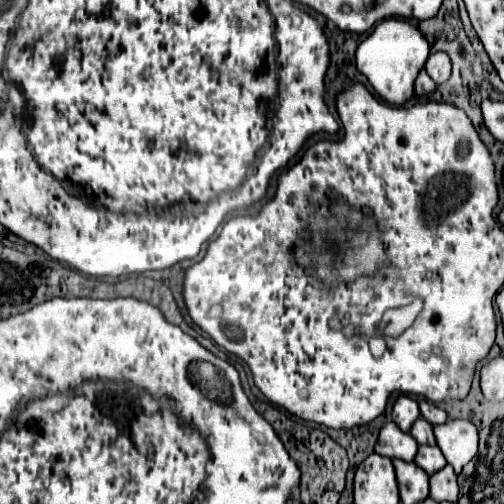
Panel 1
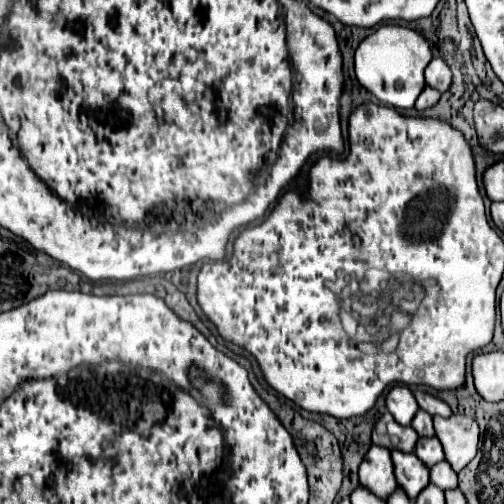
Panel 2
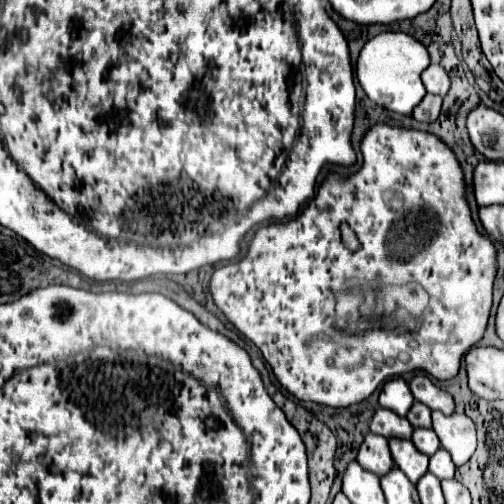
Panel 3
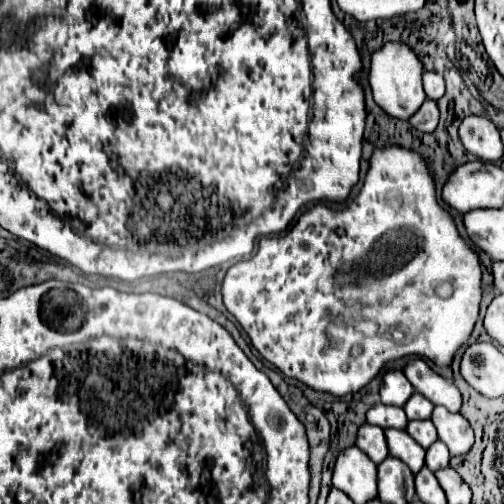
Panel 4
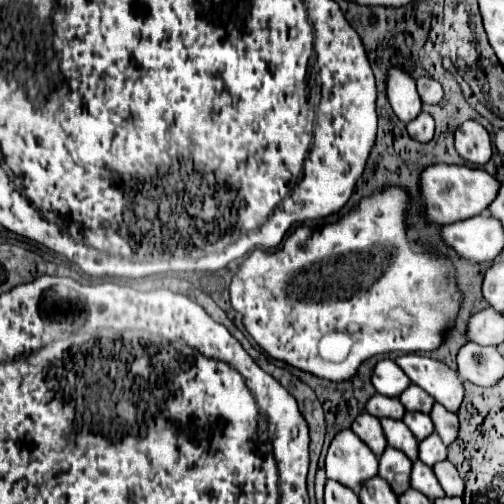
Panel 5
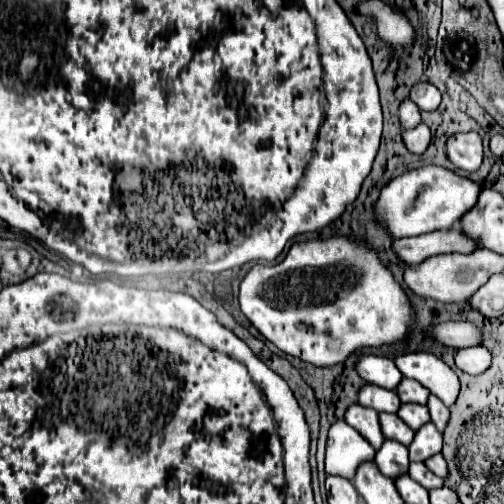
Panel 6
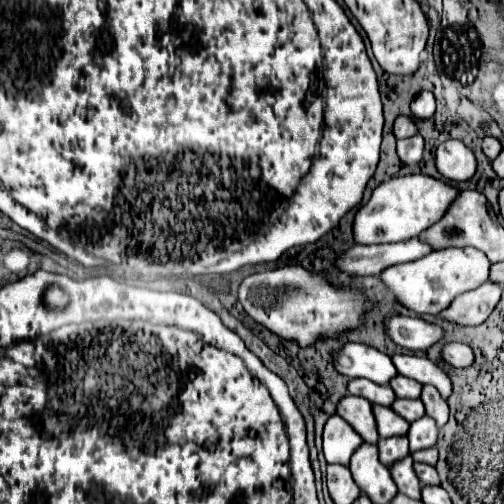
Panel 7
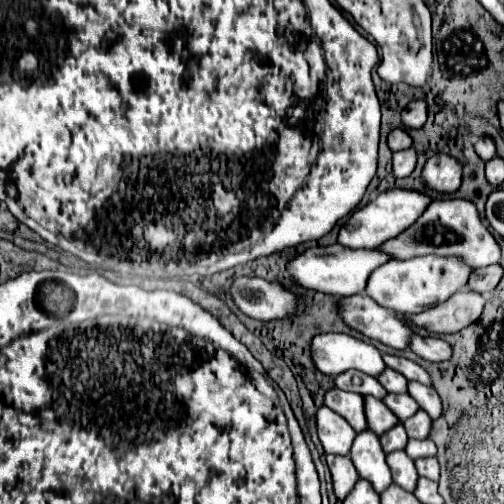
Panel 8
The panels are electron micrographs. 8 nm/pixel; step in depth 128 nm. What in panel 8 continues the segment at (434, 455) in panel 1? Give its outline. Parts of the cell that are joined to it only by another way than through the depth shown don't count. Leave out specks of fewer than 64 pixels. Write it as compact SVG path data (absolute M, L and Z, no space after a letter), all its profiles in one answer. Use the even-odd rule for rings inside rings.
M386 394L382 398L382 402L400 418L400 422L404 422L408 416L412 416L412 412L416 412L416 408L418 408L418 404L408 394Z

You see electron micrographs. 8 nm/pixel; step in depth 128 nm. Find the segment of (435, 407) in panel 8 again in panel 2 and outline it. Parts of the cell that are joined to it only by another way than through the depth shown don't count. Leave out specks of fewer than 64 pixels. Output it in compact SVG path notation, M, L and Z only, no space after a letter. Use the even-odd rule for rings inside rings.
M456 414L450 418L434 416L434 430L444 446L446 460L456 472L460 472L478 452L480 432L476 420Z

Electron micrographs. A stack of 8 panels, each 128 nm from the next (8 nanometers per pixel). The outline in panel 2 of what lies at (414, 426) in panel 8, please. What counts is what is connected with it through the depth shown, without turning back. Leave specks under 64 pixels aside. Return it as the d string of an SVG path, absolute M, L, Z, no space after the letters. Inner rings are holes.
M442 460L442 462L438 462L438 464L434 464L430 468L430 480L442 490L458 486L458 476L456 476L456 472L452 470L452 466L446 460Z

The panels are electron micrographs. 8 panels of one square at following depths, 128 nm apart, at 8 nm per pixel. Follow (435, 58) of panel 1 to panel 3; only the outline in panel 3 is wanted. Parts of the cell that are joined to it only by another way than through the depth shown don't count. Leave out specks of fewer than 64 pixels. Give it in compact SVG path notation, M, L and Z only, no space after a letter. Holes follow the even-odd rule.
M430 64L430 66L422 72L422 82L424 82L428 94L446 96L448 88L450 88L448 74L446 74L446 70L444 70L442 66L438 66L438 64Z

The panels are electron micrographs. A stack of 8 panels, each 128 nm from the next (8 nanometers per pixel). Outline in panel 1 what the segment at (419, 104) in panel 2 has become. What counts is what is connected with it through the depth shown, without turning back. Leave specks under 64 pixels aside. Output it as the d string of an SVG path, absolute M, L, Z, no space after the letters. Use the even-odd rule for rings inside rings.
M422 70L420 72L420 76L416 78L416 96L420 98L420 96L426 96L426 94L432 94L434 90L436 90L436 84L432 82L432 78Z

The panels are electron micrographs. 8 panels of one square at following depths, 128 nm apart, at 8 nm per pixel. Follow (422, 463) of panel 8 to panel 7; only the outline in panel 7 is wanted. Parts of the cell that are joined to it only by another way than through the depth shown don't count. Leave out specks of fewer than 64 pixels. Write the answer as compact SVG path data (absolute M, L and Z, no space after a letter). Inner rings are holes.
M414 462L414 470L416 470L416 476L420 478L420 482L424 484L438 484L438 474L436 474L436 468L430 466L430 464L422 464L422 462Z

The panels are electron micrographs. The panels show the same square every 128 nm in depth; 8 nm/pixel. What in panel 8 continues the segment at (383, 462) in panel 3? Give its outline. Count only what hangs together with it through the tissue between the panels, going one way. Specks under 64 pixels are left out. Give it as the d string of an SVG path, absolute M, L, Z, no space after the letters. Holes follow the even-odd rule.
M332 388L324 394L324 404L330 410L334 410L336 414L340 414L342 418L346 418L346 422L356 432L362 432L368 426L366 416L364 416L364 402L362 402L360 394L344 392L340 388Z

